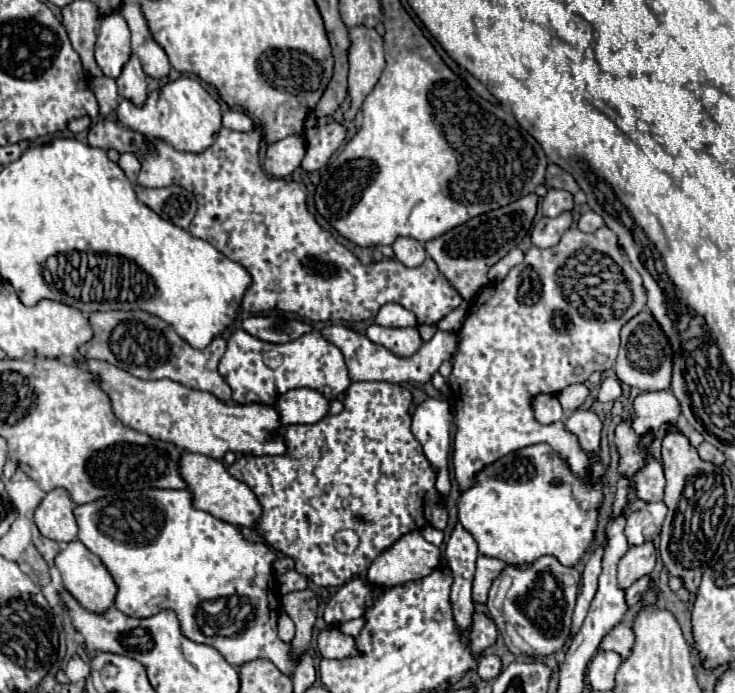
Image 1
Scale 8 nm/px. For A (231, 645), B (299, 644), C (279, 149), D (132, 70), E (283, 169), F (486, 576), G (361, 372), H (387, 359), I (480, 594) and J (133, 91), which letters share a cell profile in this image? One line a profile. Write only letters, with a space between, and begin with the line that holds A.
A
B
C E
D J
F I
G H

